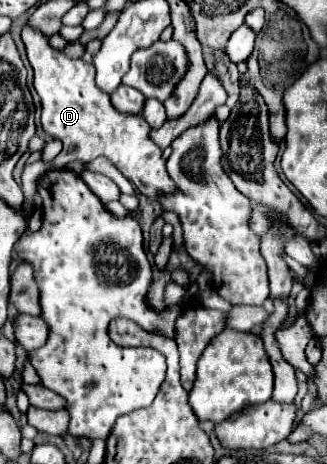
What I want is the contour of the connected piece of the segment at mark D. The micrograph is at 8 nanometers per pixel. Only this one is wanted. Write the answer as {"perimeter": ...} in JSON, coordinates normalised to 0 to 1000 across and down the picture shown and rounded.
{"perimeter":[[[73,58],[67,88],[80,97],[86,131],[104,149],[104,192],[128,218],[128,278],[153,295],[177,295],[196,317],[159,347],[110,347],[73,360],[67,373],[70,446],[86,457],[86,483],[104,450],[104,412],[116,386],[153,364],[190,364],[220,347],[281,347],[294,338],[324,338],[336,351],[398,386],[428,416],[459,429],[483,425],[483,412],[532,412],[532,394],[508,373],[508,347],[495,343],[495,321],[459,300],[459,269],[434,248],[367,244],[343,231],[336,205],[306,196],[287,179],[287,140],[251,127],[208,127],[183,110],[147,97],[147,80]]]}

